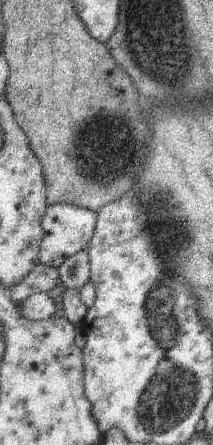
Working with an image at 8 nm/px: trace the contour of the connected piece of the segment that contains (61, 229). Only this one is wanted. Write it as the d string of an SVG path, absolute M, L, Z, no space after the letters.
M58 203L48 207L43 220L40 263L59 268L67 258L87 249L96 232L98 213L75 204Z

